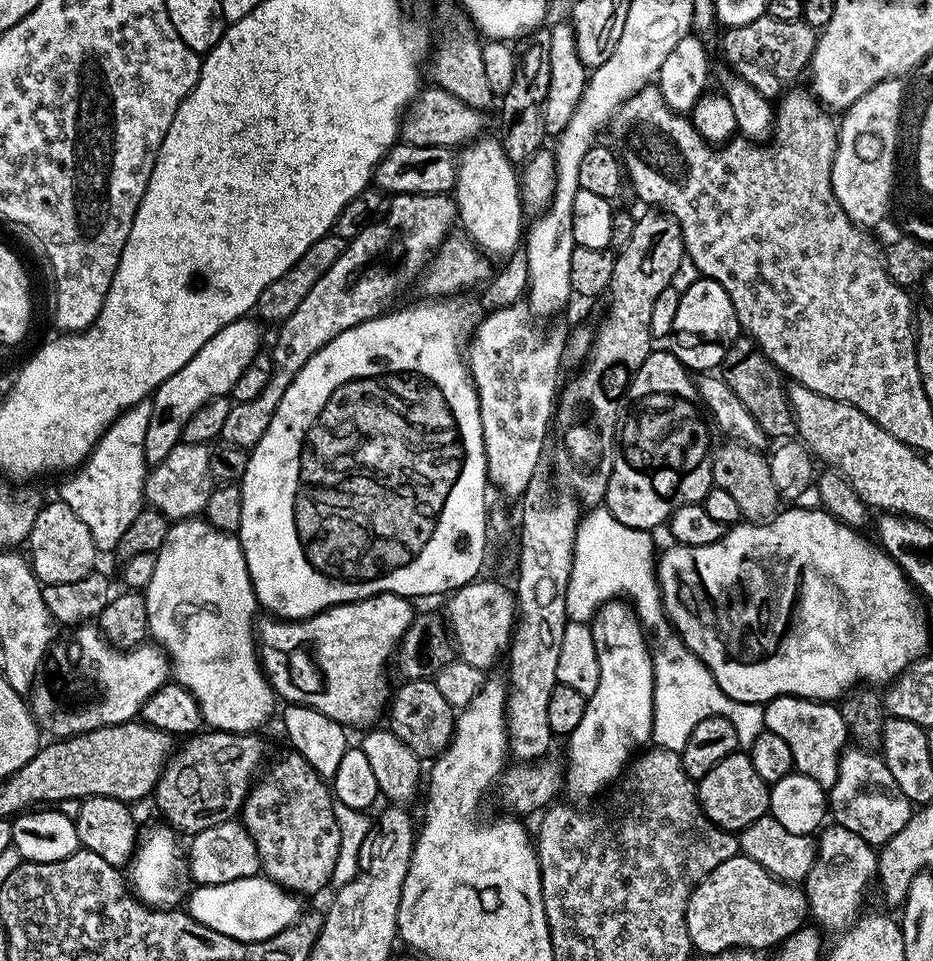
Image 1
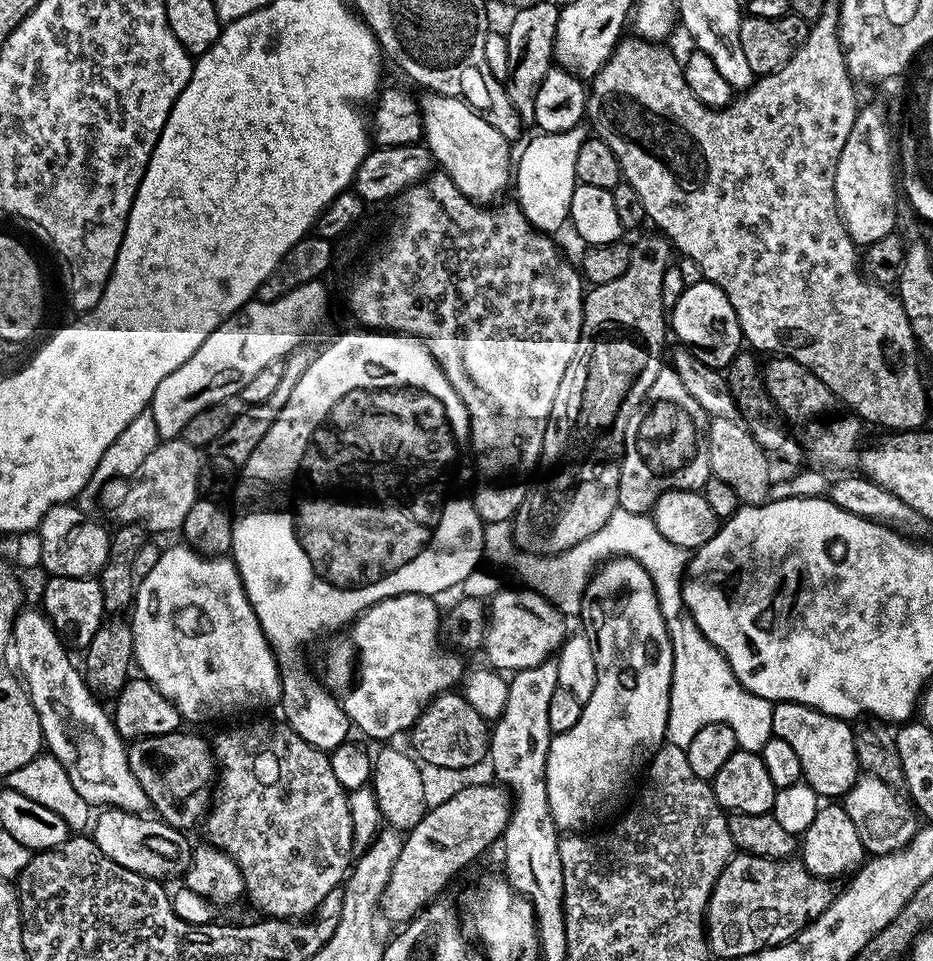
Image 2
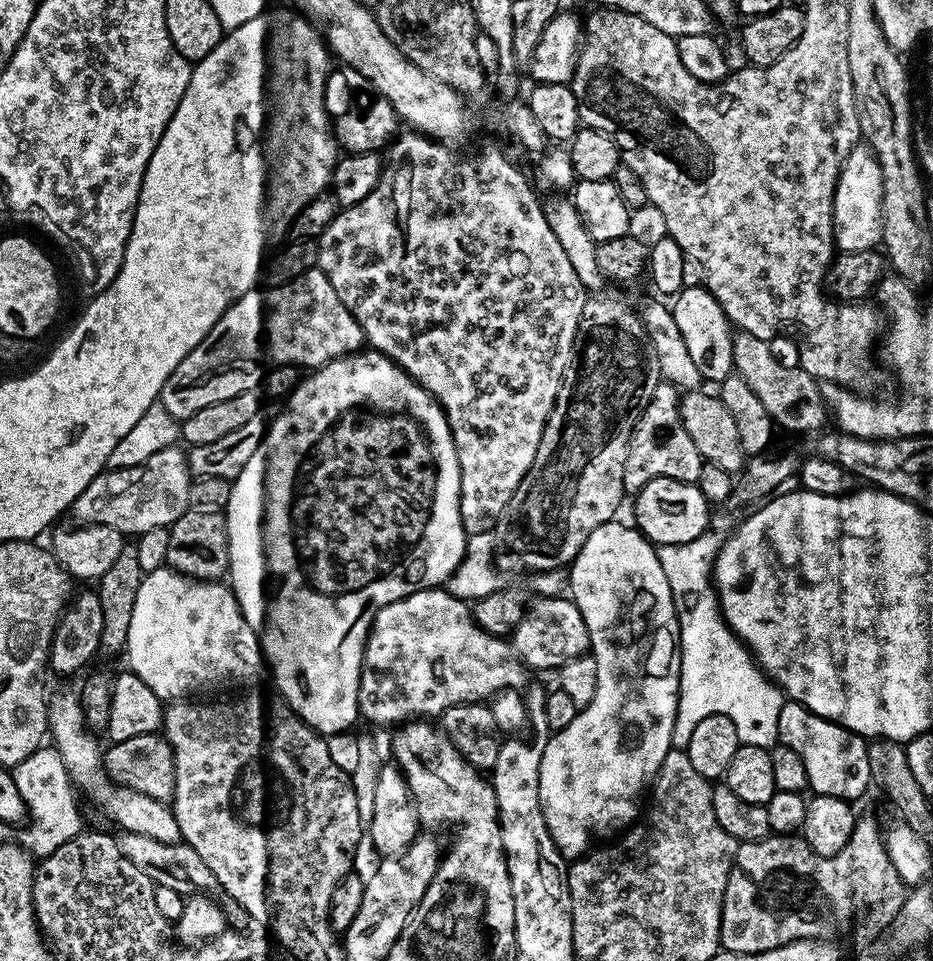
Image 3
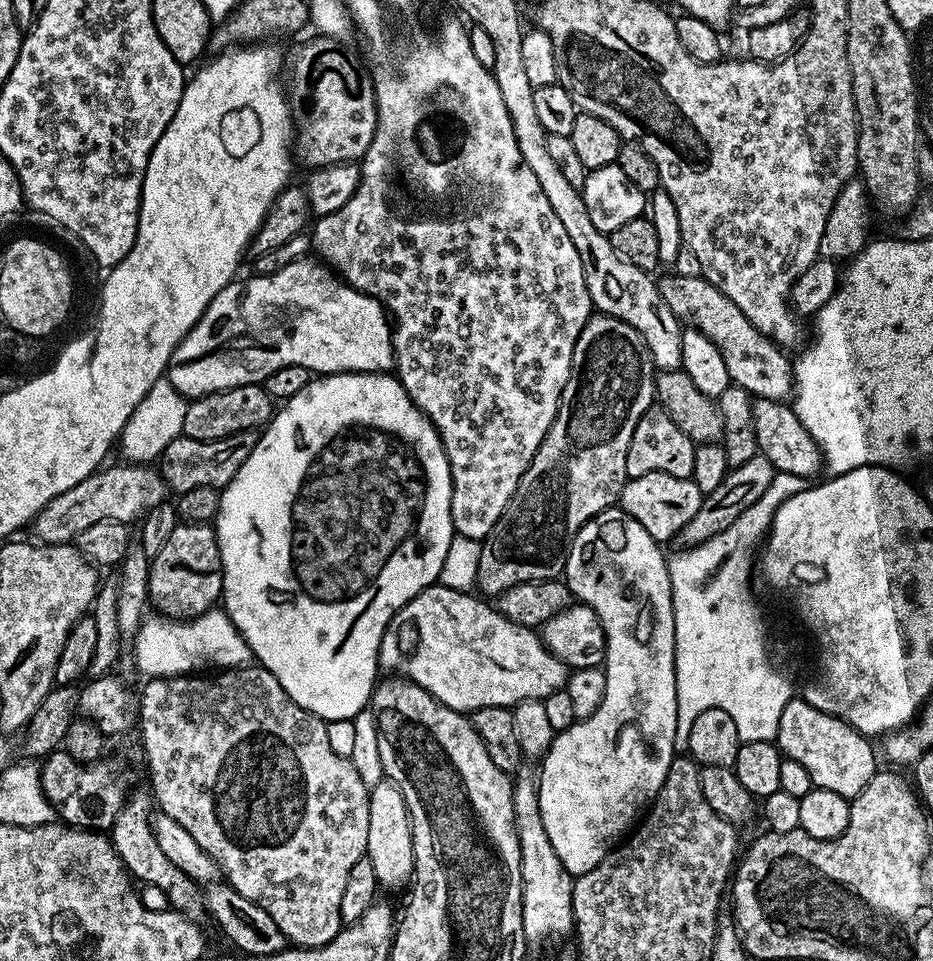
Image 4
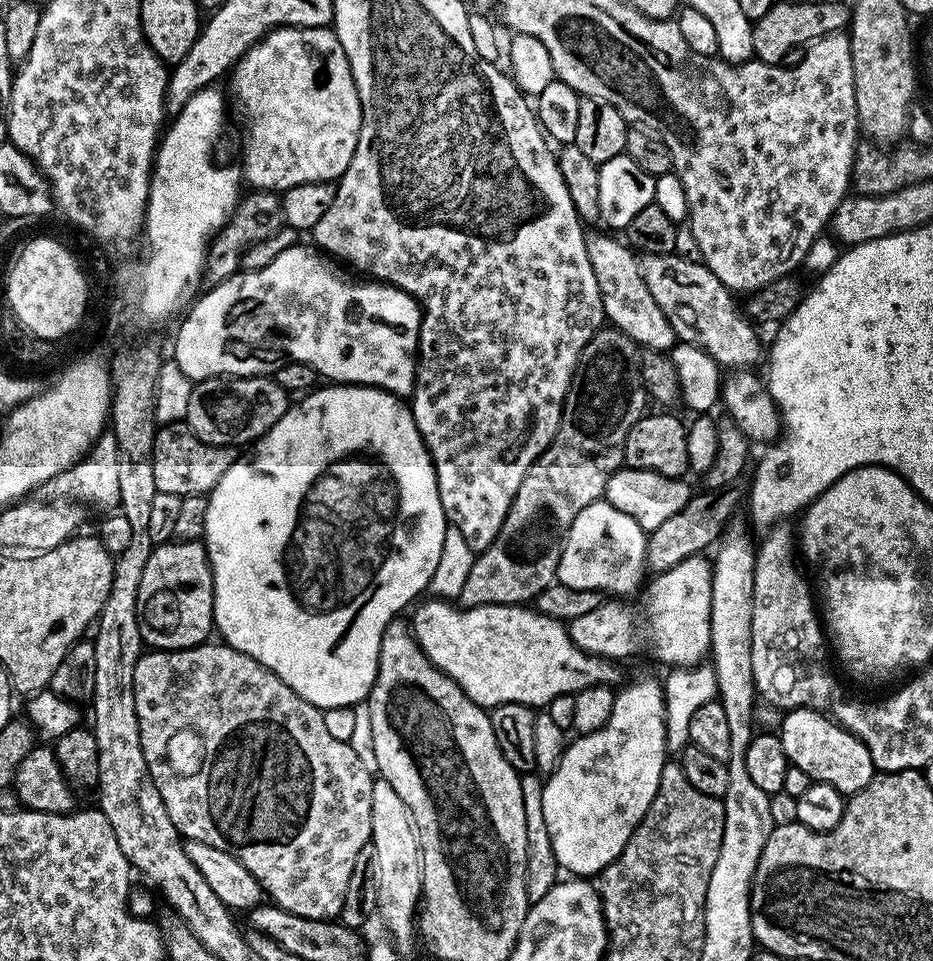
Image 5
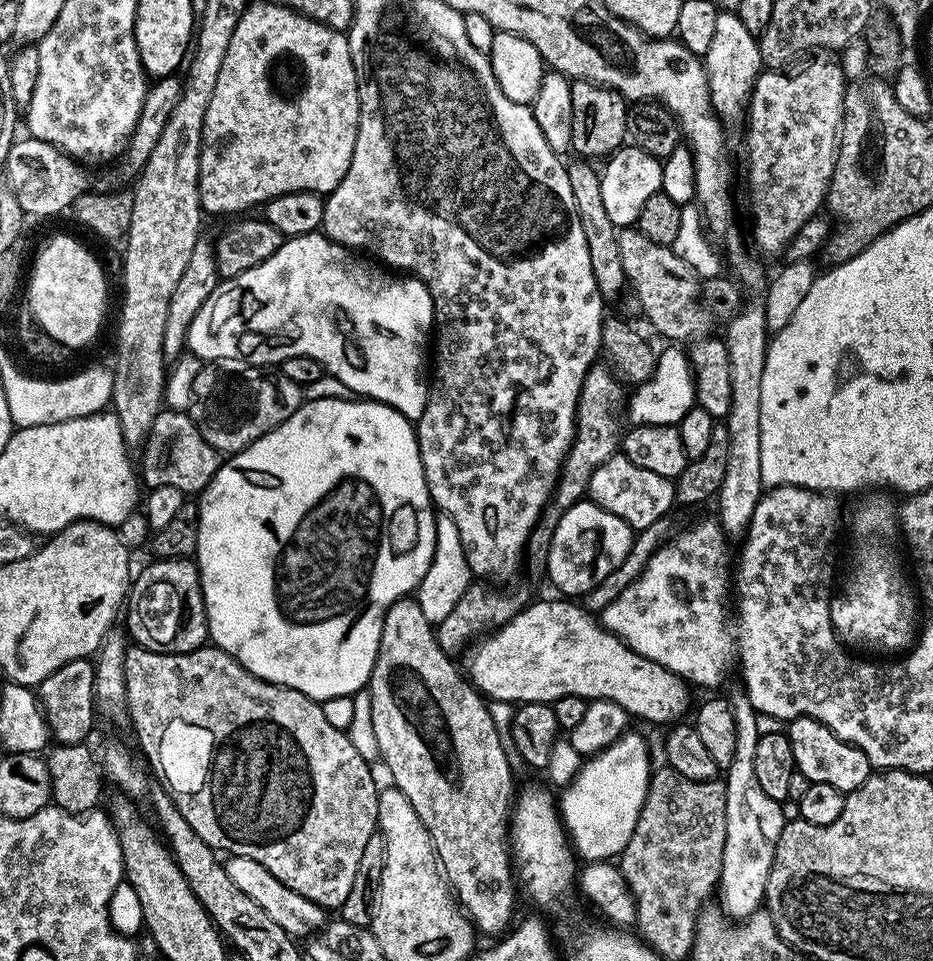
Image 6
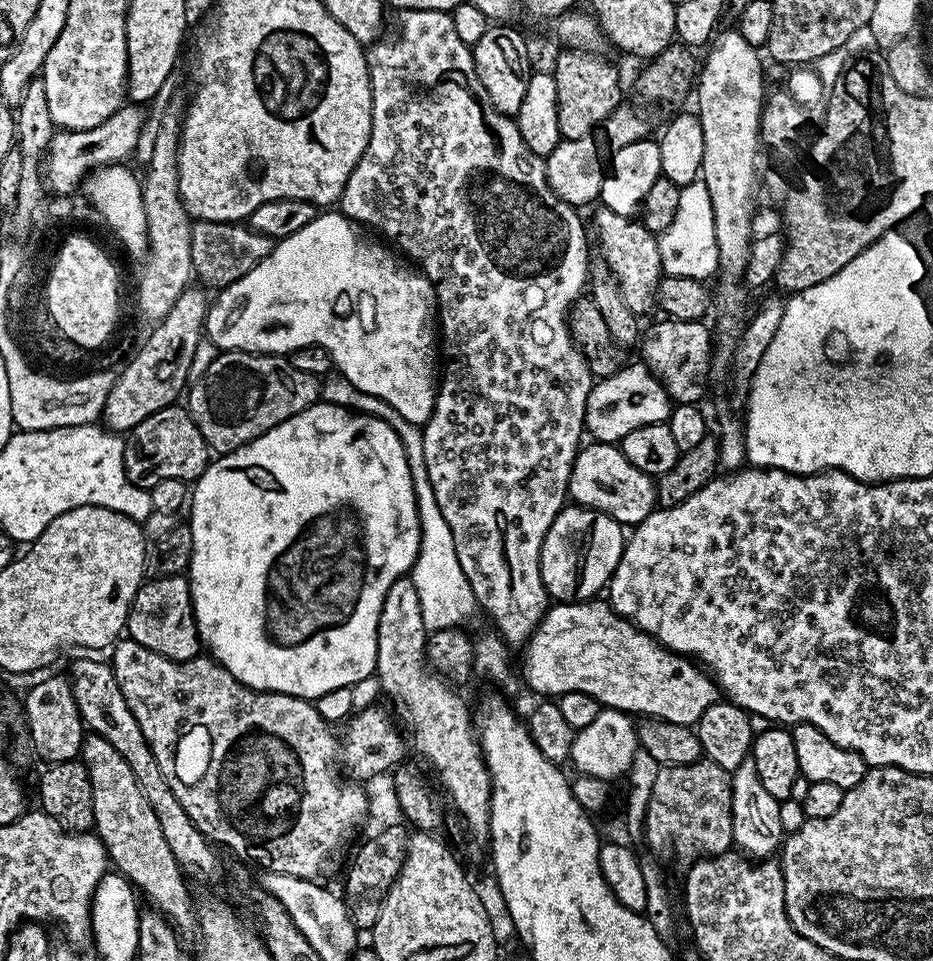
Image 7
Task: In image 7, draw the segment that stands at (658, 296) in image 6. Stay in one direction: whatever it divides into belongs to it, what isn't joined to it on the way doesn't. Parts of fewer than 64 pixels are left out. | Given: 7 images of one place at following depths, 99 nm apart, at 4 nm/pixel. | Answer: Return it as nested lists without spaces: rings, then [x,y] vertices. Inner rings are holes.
[[[601,207],[599,211],[596,216],[596,236],[600,239],[599,255],[616,276],[626,306],[637,314],[648,312],[657,303],[662,279],[657,233],[646,230],[639,219],[614,214],[606,207]]]

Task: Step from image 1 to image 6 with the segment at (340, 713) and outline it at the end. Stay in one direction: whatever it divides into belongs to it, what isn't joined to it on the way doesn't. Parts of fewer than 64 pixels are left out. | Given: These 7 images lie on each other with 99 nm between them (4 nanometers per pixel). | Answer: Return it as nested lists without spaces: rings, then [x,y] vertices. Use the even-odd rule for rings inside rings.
[[[568,598],[556,599],[560,600],[529,603],[521,608],[512,621],[485,635],[471,649],[472,661],[469,662],[468,668],[466,667],[467,675],[471,683],[489,701],[513,700],[513,705],[519,706],[552,704],[563,696],[581,696],[589,702],[609,700],[622,706],[629,717],[636,719],[637,716],[638,719],[649,720],[652,724],[664,724],[667,720],[675,721],[680,718],[675,716],[680,716],[687,710],[690,691],[689,685],[681,676],[674,675],[670,670],[666,670],[666,666],[650,658],[642,658],[642,654],[629,648],[620,637],[606,631],[599,619],[579,603],[571,604],[568,601],[571,599]]]

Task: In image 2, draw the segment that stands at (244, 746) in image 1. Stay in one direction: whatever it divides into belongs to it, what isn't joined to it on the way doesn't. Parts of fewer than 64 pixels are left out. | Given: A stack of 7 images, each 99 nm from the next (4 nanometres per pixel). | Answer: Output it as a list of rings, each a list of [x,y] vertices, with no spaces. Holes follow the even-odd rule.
[[[181,730],[146,736],[133,740],[127,745],[130,770],[138,778],[142,790],[146,790],[148,803],[155,815],[172,828],[189,830],[201,823],[210,811],[210,801],[214,796],[214,777],[218,765],[214,748],[200,736]]]

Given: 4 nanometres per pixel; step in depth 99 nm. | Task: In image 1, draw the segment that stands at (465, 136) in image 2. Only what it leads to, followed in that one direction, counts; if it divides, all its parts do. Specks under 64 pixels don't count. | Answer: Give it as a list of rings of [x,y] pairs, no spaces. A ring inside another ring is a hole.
[[[481,138],[459,149],[454,199],[459,227],[469,240],[489,257],[508,256],[519,249],[526,228],[526,211],[521,203],[521,177],[510,162],[499,139]]]

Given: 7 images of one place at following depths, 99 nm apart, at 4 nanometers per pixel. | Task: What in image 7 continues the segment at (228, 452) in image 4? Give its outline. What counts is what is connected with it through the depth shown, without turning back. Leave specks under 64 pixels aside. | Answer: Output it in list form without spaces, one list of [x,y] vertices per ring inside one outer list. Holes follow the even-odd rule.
[[[179,403],[166,406],[138,422],[138,426],[127,433],[124,444],[125,477],[134,486],[147,490],[158,486],[158,482],[166,482],[166,478],[195,482],[210,463],[210,449],[202,438],[202,430],[198,430],[187,407]]]

